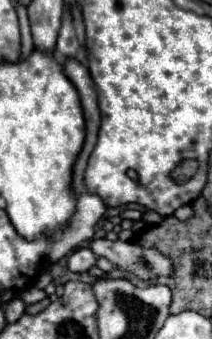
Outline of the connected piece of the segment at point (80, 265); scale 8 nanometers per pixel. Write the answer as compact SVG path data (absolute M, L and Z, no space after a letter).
M76 249L70 257L68 257L68 269L74 273L86 273L90 267L94 267L98 261L98 257L94 255L92 249Z

